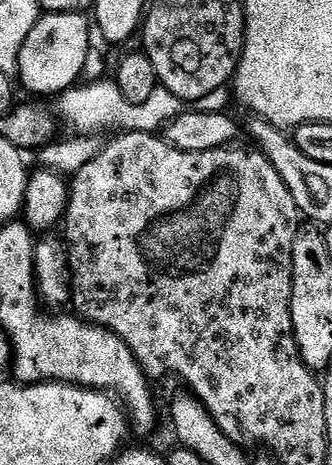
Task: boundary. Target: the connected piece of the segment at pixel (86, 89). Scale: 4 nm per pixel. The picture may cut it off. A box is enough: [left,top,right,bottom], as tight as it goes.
[57,79,185,134]

